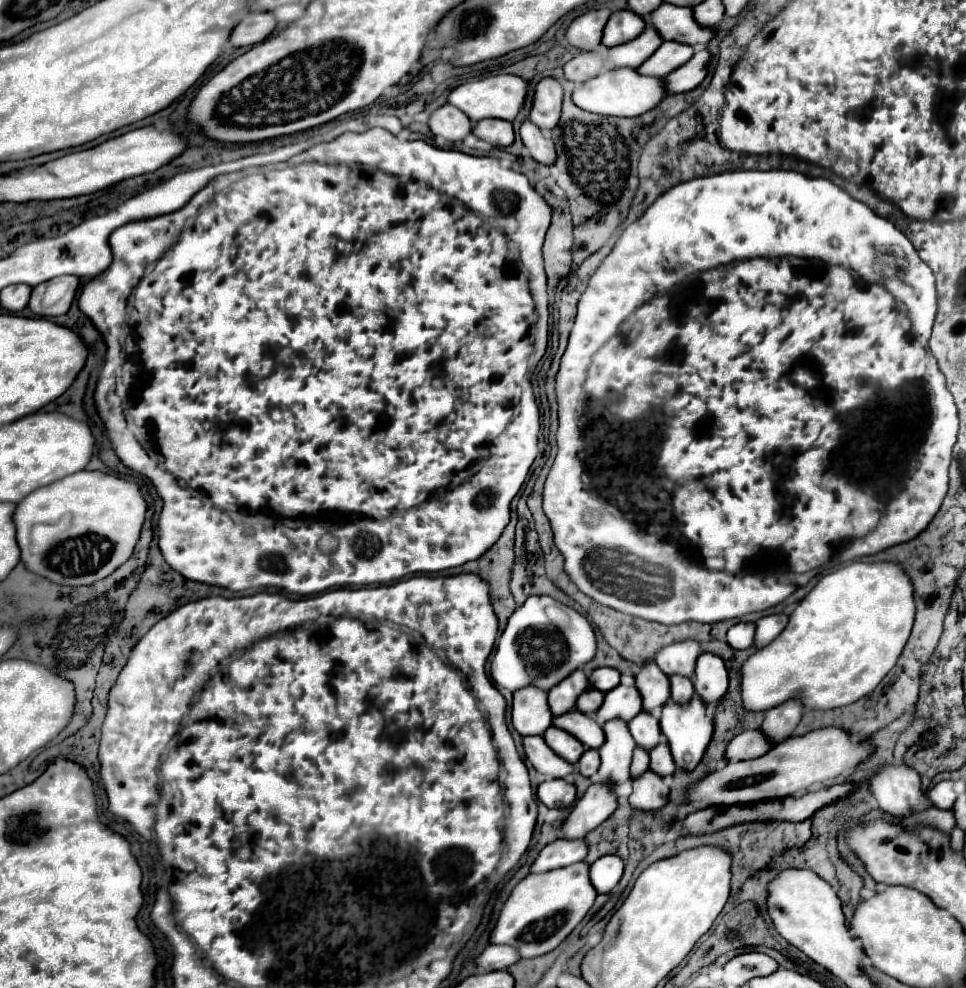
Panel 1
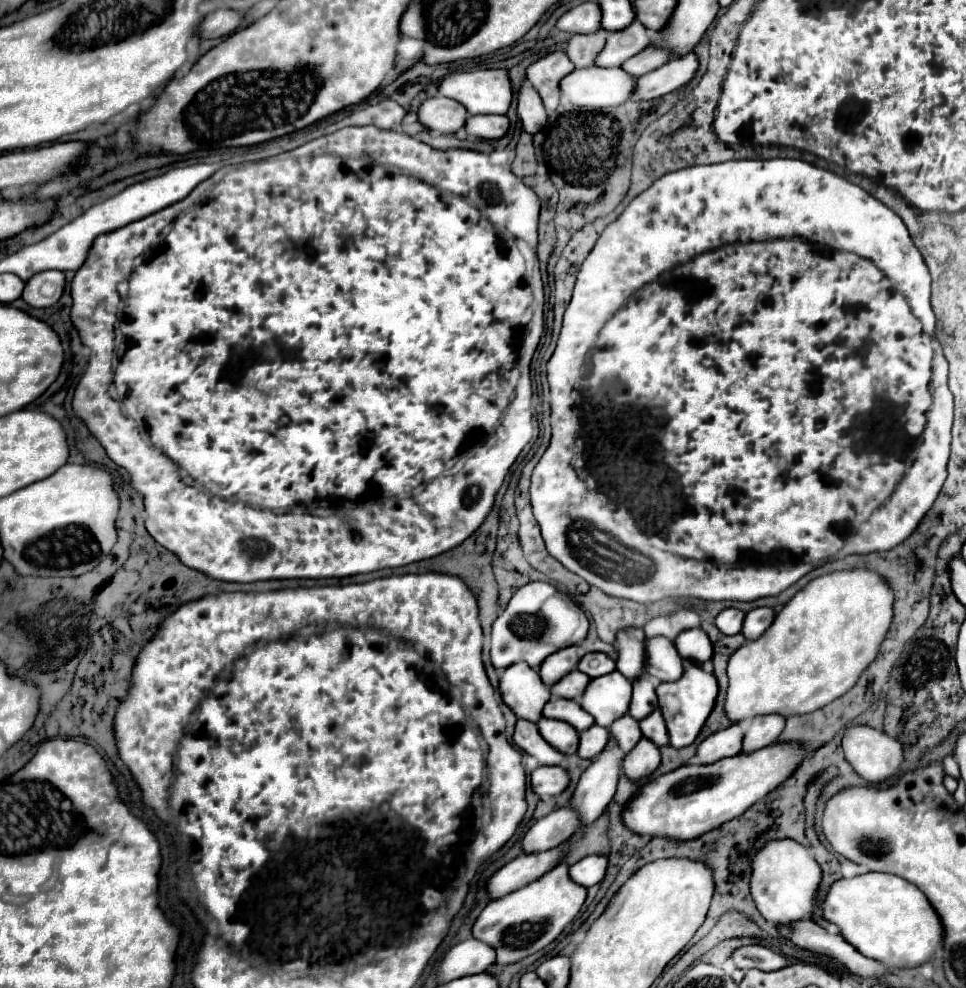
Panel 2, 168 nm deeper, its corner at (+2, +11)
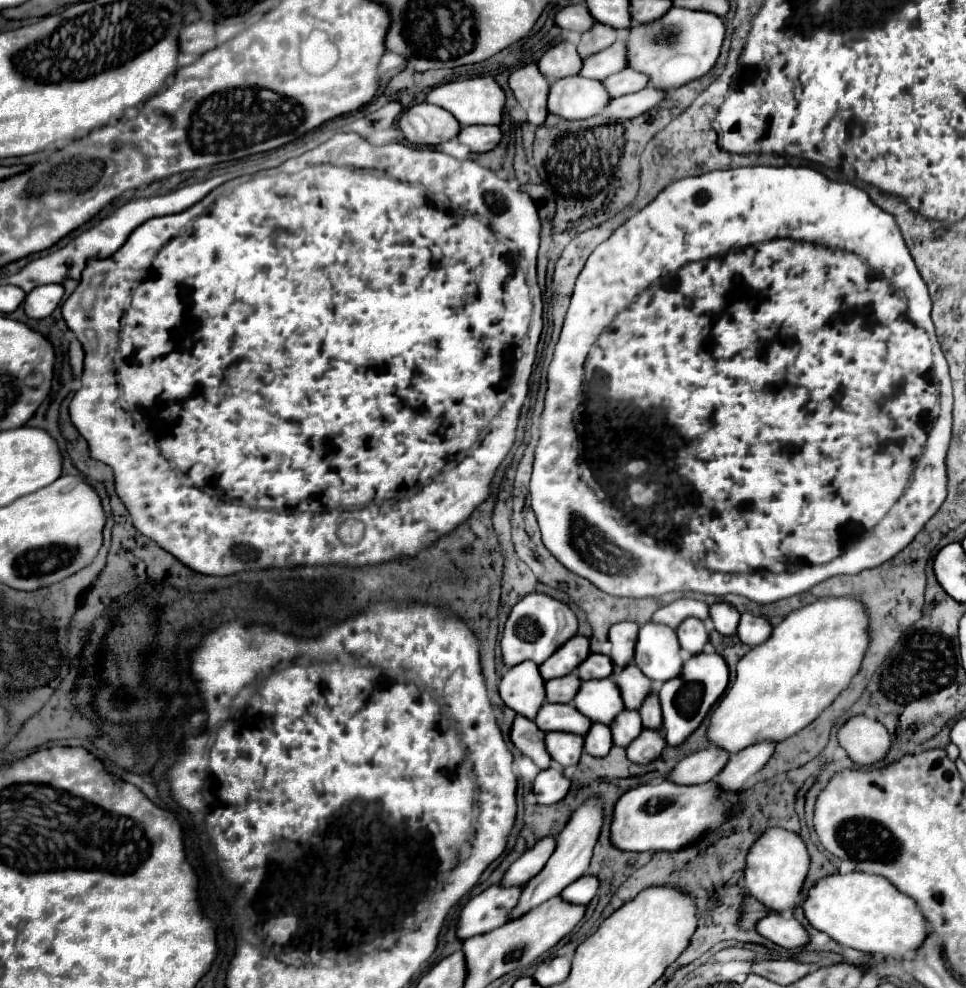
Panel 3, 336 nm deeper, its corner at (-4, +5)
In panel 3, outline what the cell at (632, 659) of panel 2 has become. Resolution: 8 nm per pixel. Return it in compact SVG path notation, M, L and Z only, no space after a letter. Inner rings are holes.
M617 623L609 631L609 641L613 645L611 649L611 661L617 669L623 669L633 663L635 655L635 643L639 635L639 625L637 623Z

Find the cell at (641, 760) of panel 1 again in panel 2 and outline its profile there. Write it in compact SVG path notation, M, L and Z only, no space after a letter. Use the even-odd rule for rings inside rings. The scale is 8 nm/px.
M627 713L627 717L619 717L619 721L615 721L611 727L609 727L609 733L611 733L611 737L617 741L617 745L619 745L619 749L623 751L623 753L629 753L633 747L635 747L635 743L643 737L641 733L639 733L639 725L637 725L637 721Z

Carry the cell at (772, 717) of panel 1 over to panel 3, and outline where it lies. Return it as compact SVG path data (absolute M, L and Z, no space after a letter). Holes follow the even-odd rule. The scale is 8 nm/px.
M759 741L755 745L745 747L743 751L729 757L729 763L721 771L721 775L715 777L715 783L723 787L727 793L743 789L743 783L747 777L757 773L773 755L775 743L773 741Z

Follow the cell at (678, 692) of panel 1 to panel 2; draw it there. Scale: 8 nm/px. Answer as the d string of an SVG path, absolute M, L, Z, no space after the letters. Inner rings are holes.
M645 637L645 673L659 681L675 681L683 675L685 661L667 637Z

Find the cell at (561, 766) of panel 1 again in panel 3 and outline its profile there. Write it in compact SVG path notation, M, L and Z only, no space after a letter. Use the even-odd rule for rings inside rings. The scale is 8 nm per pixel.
M525 717L515 719L511 729L511 741L523 755L531 757L539 769L547 769L551 765L551 755L547 753L543 737L545 733L541 733L541 729L533 721Z

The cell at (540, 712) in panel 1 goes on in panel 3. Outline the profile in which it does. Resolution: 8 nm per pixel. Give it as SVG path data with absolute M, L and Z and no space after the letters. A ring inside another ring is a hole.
M535 663L511 667L499 683L499 695L517 715L533 721L545 703L545 681L539 675L539 667Z

